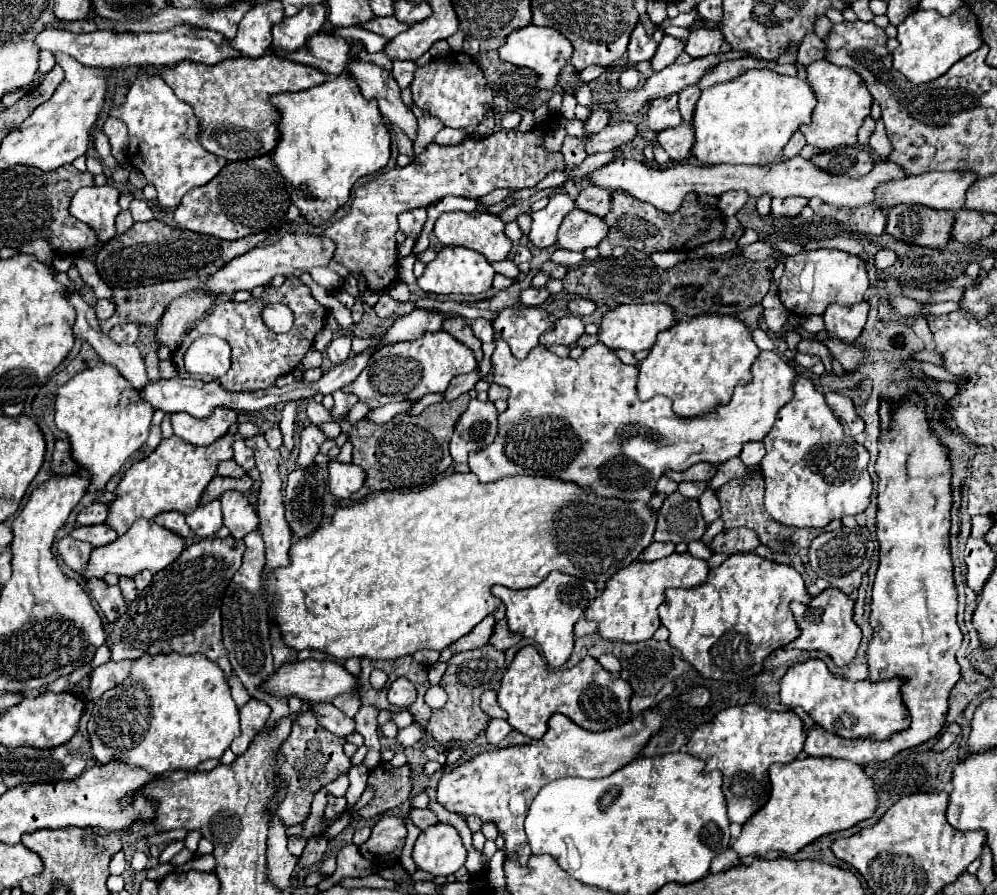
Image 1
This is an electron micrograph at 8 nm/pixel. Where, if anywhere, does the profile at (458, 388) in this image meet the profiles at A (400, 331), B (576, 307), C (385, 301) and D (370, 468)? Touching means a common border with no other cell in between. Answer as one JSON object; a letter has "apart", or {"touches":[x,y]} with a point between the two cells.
{"A":"apart","B":"apart","C":"apart","D":{"touches":[456,397]}}

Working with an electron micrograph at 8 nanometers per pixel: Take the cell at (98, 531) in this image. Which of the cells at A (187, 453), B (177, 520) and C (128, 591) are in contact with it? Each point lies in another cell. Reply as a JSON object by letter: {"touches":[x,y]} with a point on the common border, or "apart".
{"A":{"touches":[111,529]},"B":"apart","C":"apart"}

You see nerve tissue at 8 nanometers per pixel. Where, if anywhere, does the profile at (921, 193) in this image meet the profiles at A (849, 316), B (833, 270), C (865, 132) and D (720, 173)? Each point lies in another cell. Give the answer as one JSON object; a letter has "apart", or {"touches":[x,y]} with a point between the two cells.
{"A":"apart","B":"apart","C":"apart","D":{"touches":[886,183]}}

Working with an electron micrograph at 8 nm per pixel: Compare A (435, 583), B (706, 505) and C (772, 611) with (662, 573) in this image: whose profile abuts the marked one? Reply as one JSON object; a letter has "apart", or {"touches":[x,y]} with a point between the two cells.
{"A":{"touches":[621,568]},"B":"apart","C":{"touches":[678,588]}}

